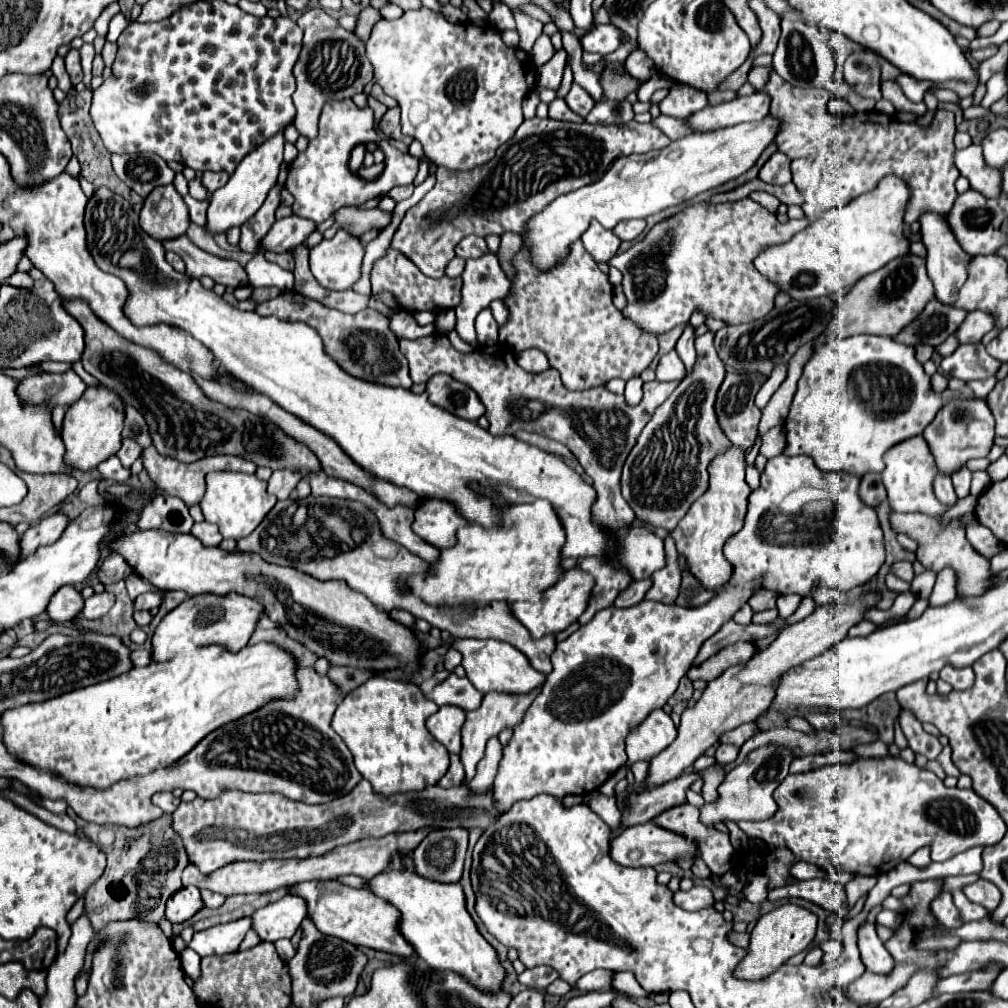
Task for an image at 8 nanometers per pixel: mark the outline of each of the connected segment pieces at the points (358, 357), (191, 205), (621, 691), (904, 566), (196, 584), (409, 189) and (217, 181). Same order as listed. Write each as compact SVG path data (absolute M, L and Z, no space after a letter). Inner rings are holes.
M282 292L280 296L258 304L256 312L260 316L278 316L282 320L300 320L316 328L316 332L322 336L326 344L326 352L352 376L386 384L386 386L400 386L400 388L410 388L412 380L408 376L408 362L398 350L398 340L388 328L388 318L382 316L380 312L374 312L372 308L366 308L358 314L342 314L332 308L326 308L322 304L316 304L314 300L300 296L296 292Z
M184 196L184 202L186 202L188 210L190 210L190 220L204 228L206 226L206 204L208 202L198 202L192 196Z
M754 584L754 588L730 588L730 586L726 586L726 588L720 590L718 596L714 596L712 600L708 600L706 604L702 604L698 608L668 606L668 604L660 604L660 602L652 602L652 600L642 600L638 606L632 606L632 608L606 608L606 610L598 612L588 624L582 624L564 642L558 642L556 650L552 654L552 672L546 676L542 694L530 704L530 708L526 710L526 714L524 714L524 718L520 722L520 726L518 724L514 726L514 734L512 734L508 746L504 746L504 750L502 750L502 760L500 760L500 768L498 768L496 780L494 780L494 794L492 794L492 800L496 804L498 814L508 812L512 808L512 804L516 804L518 800L530 800L530 798L534 798L540 792L546 792L546 794L562 798L562 796L568 796L568 794L586 796L586 794L598 790L610 776L616 774L616 770L620 766L626 764L626 750L624 748L626 748L626 736L628 736L630 728L636 728L654 708L662 708L668 702L668 698L676 692L680 678L688 672L692 660L696 658L696 654L700 650L700 644L704 644L710 636L714 636L724 622L732 620L736 610L740 610L754 596L754 592L758 588L760 588L760 584Z
M906 560L896 562L896 564L890 568L890 572L894 572L896 576L900 576L900 578L902 578L902 580L906 580L906 582L912 582L912 578L914 578L912 562L906 562Z
M136 530L110 542L110 550L124 556L132 570L158 590L184 590L196 594L238 592L258 600L270 620L278 622L290 638L306 644L316 656L336 666L372 668L376 672L404 668L420 658L420 644L414 634L388 618L366 596L352 592L342 580L322 582L288 566L276 566L258 554L226 552L204 548L192 534L172 534L162 530Z
M413 184L409 185L402 185L402 186L396 186L394 187L394 190L392 192L388 192L388 196L391 197L396 203L409 198L413 191L415 186Z
M204 172L202 174L202 182L204 182L204 186L208 188L208 192L214 192L214 190L218 190L222 184L226 184L226 180L228 180L230 176L226 174L226 172Z

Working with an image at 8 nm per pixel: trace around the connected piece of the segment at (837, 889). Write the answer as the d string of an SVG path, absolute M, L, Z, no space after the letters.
M796 880L784 888L774 888L768 894L770 902L784 900L784 898L802 898L828 912L842 912L846 904L846 892L842 886L828 882L828 880Z

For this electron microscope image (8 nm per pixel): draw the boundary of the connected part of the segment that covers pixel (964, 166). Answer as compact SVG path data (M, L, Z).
M968 146L956 152L956 168L970 180L970 186L986 198L1002 194L1002 172L982 160L982 146Z

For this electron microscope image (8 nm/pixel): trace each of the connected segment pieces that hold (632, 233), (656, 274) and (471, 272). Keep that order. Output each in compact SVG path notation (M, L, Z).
M626 220L622 224L618 224L612 232L620 238L620 240L636 240L646 228L646 220Z
M738 200L736 204L724 202L718 206L710 206L706 202L686 206L676 216L656 224L646 234L646 238L636 242L630 250L608 260L608 266L614 266L624 274L622 288L626 296L626 308L622 310L622 316L634 322L640 330L654 336L660 336L678 324L686 324L694 310L702 310L710 318L718 318L728 324L754 322L774 308L774 298L780 292L778 284L766 280L754 268L754 258L768 246L784 244L808 224L810 218L788 220L786 224L780 224L774 214L770 214L754 200Z
M488 252L484 254L482 258L478 260L466 260L466 270L462 272L462 280L464 280L464 286L462 286L462 302L458 304L456 310L456 332L460 334L462 340L466 340L468 344L476 346L476 332L474 332L474 320L478 316L480 310L488 308L492 300L498 300L498 298L504 298L506 292L510 290L510 280L508 276L504 274L504 270L500 268L498 264L498 258L496 254Z

